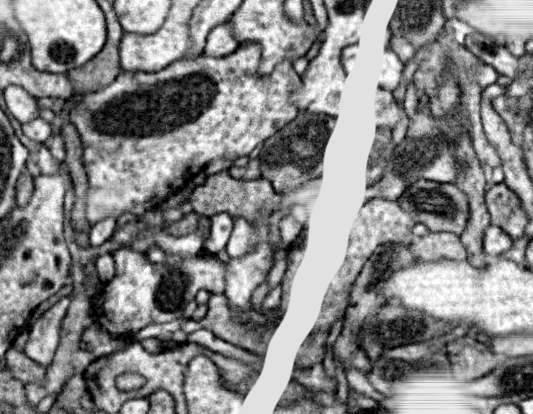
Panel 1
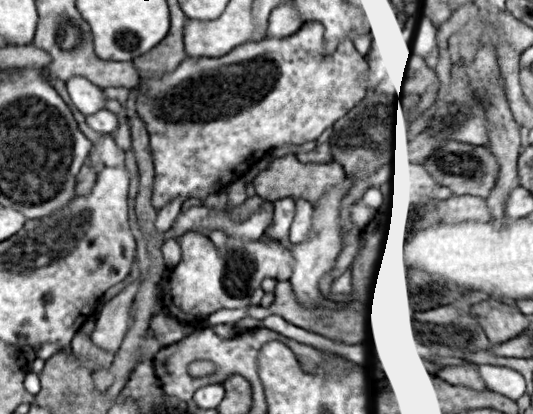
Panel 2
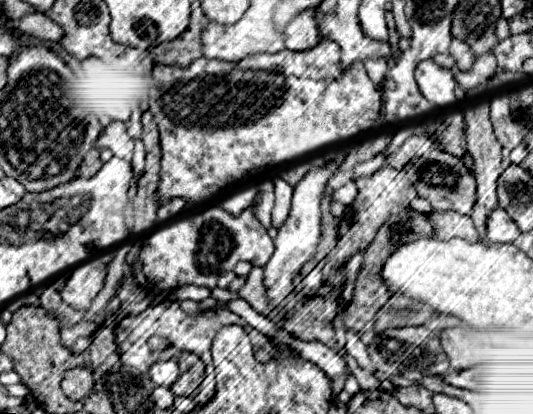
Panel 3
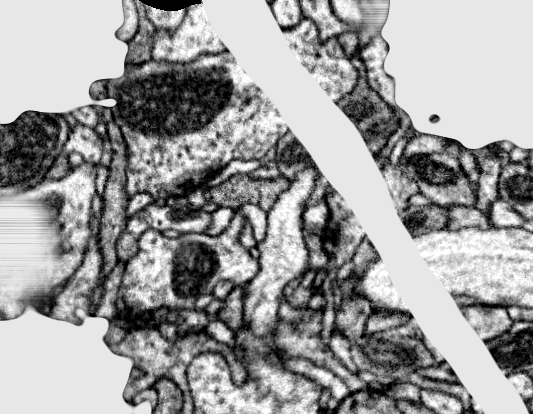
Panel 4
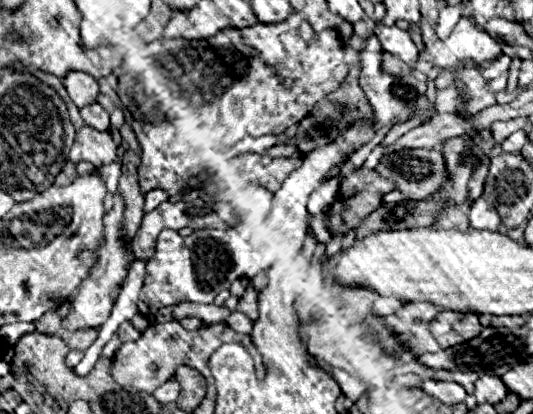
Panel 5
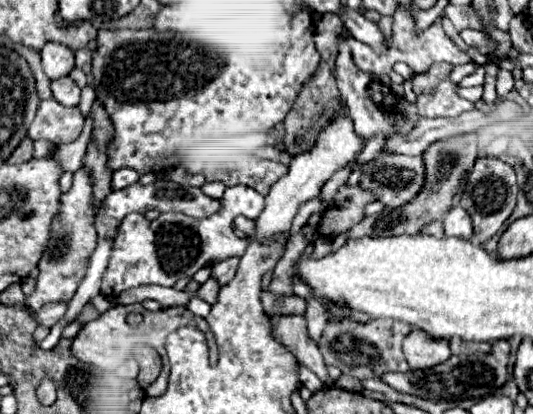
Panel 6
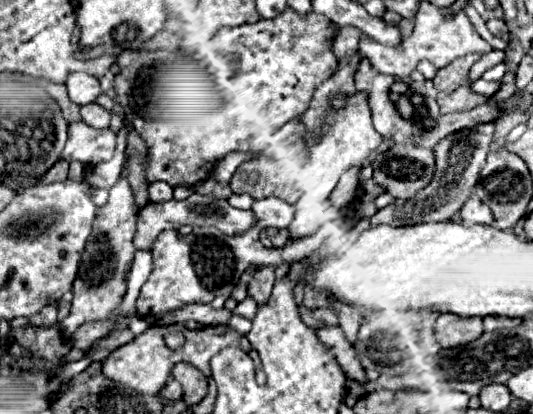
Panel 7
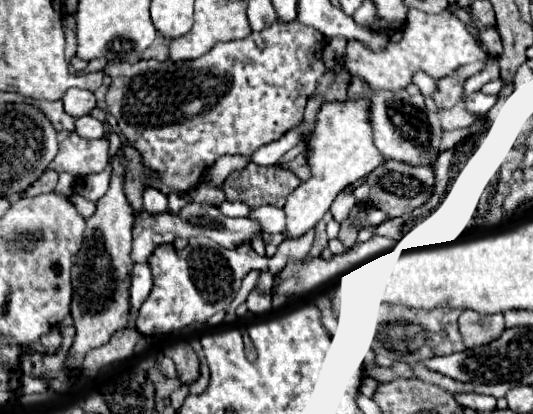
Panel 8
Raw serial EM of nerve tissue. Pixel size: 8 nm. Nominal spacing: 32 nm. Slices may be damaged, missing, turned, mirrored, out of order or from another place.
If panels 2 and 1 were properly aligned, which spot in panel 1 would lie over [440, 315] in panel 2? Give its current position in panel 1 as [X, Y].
[409, 351]

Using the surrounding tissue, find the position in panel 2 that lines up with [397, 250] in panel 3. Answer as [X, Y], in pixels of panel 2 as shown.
[411, 236]

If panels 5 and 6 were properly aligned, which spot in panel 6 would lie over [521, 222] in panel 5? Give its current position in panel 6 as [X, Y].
[495, 233]

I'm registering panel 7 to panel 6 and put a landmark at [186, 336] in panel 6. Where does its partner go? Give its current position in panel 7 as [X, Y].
[230, 356]

